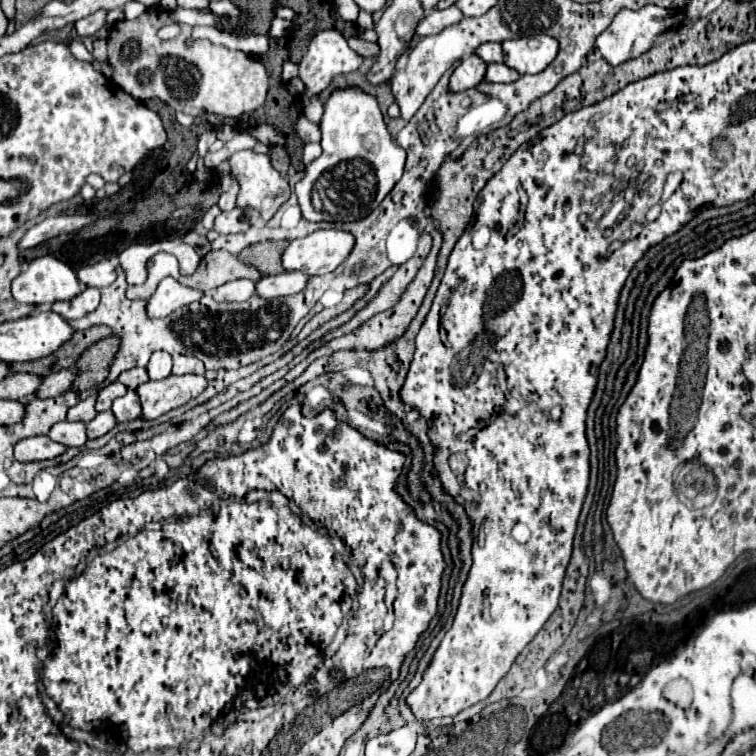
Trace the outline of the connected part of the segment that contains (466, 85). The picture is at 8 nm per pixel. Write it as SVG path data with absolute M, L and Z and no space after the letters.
M476 54L464 58L450 76L452 92L464 92L476 88L484 80L484 72L486 72L486 64Z

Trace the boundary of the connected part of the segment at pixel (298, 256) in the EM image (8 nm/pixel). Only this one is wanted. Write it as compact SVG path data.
M316 230L288 242L282 254L284 270L298 270L308 276L328 274L340 266L354 248L354 236L342 230Z

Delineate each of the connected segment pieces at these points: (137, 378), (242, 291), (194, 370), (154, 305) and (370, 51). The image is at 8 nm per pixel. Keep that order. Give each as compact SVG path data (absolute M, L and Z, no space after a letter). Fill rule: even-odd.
M132 368L132 370L126 370L126 372L122 372L120 376L118 376L118 382L122 382L124 386L128 386L128 388L132 388L132 390L136 390L140 384L144 384L144 382L148 382L150 378L148 378L148 372L146 372L146 368Z
M234 280L216 288L214 300L216 302L244 302L254 292L256 292L256 284L252 280Z
M176 356L172 374L204 374L204 364L194 356Z
M164 278L160 282L158 290L154 292L154 296L148 300L146 314L148 314L148 318L162 318L162 316L168 316L174 310L178 310L186 304L192 304L200 298L202 298L200 290L182 286L174 278Z
M352 36L347 39L347 42L352 50L356 50L362 56L377 56L380 51L377 43L365 41L359 36Z

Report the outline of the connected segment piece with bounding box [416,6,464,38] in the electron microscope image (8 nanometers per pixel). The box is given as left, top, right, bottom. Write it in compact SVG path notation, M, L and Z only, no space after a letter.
M450 6L450 8L446 8L446 10L434 10L434 12L430 12L430 14L426 14L422 20L420 20L420 24L418 24L418 28L416 28L416 34L418 36L432 36L432 34L438 34L438 32L442 32L446 26L450 26L450 24L456 24L456 22L460 22L464 18L464 14L456 8L456 6Z

